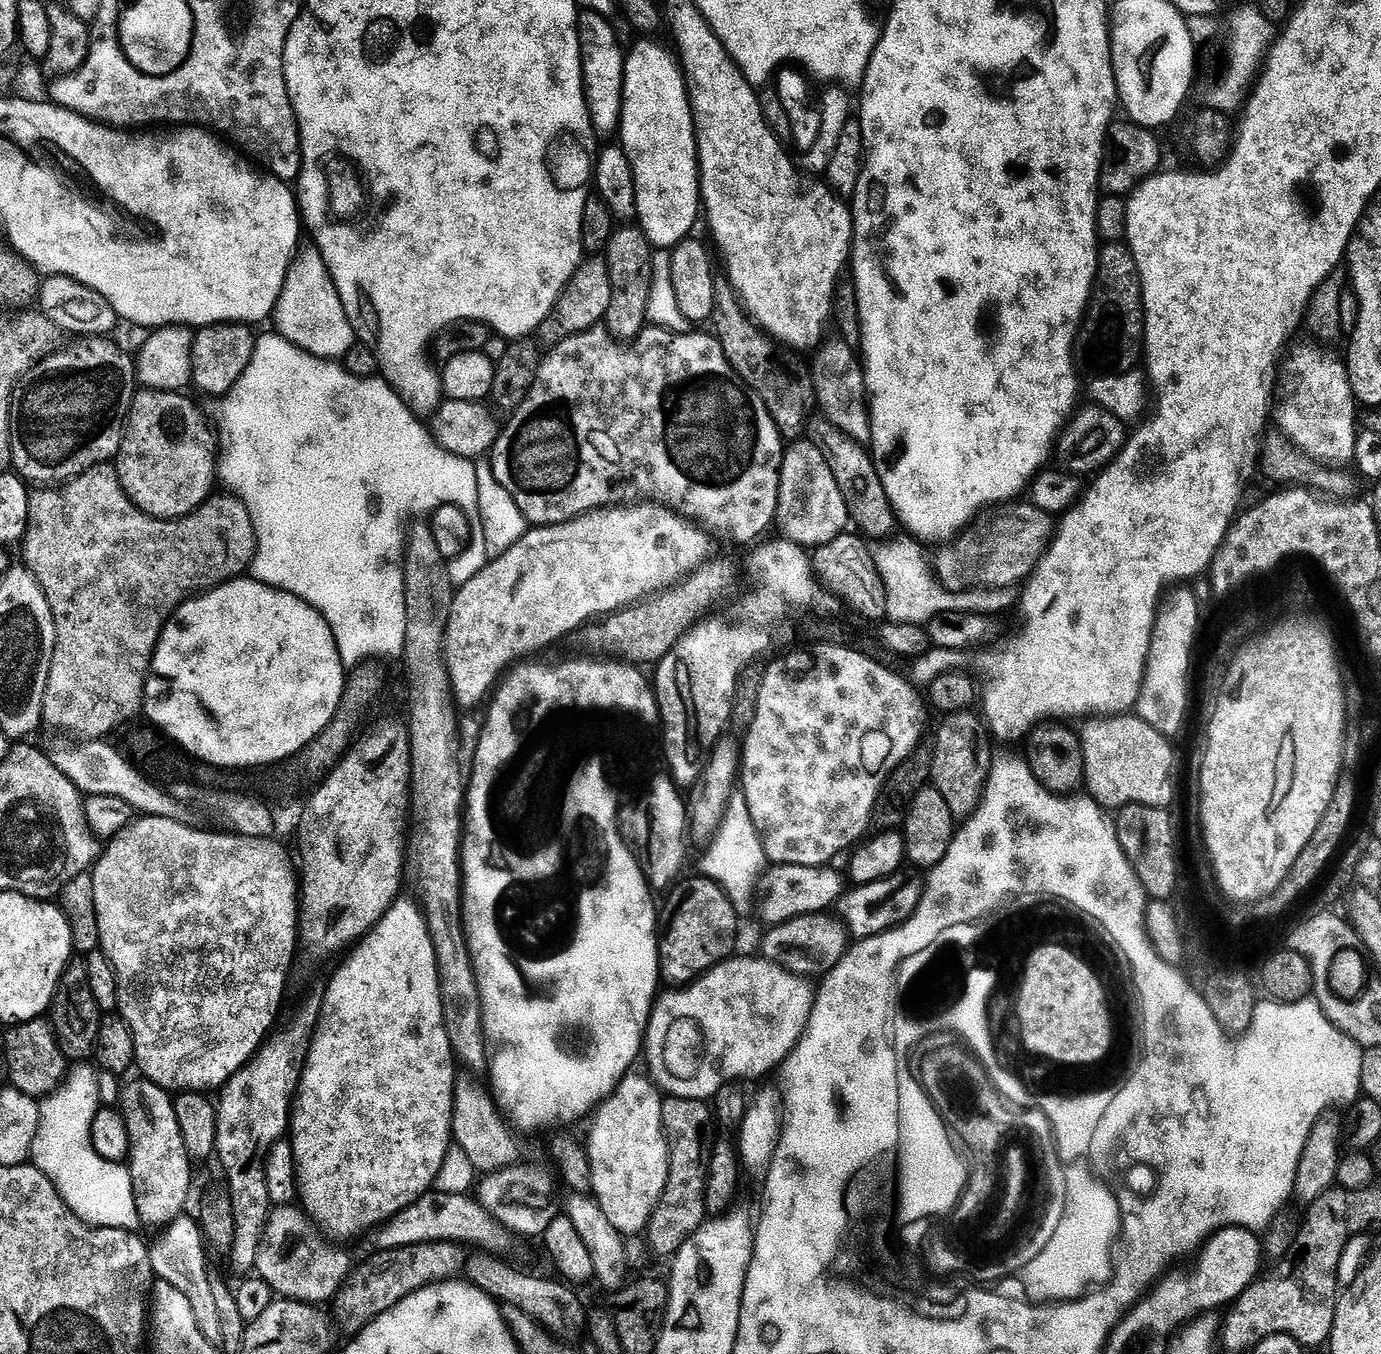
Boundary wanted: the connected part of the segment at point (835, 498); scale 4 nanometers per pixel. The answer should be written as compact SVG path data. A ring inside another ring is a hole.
M807 438L789 443L784 449L784 461L780 467L780 489L776 524L779 535L790 543L799 544L805 550L821 548L845 535L850 519L846 502L826 461Z

